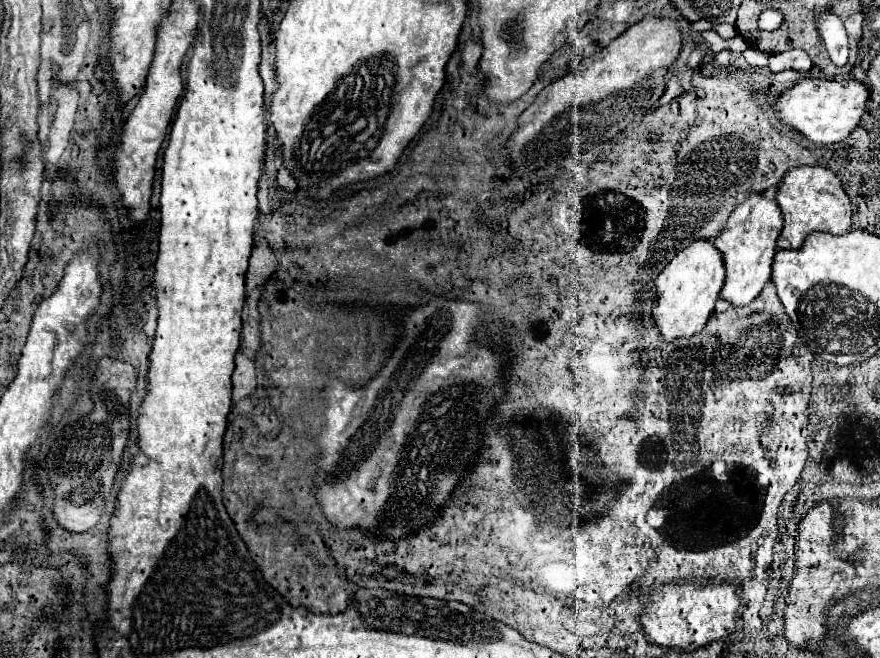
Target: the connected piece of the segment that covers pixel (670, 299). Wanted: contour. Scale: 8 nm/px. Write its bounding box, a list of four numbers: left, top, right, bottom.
[653,239,725,341]

